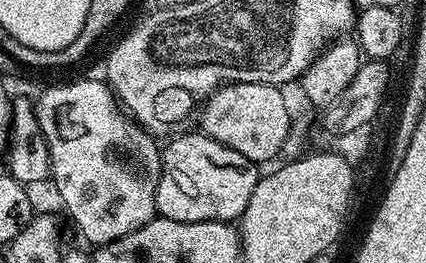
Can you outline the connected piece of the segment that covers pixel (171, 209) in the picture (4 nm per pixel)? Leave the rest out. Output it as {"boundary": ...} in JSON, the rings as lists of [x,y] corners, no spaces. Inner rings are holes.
{"boundary":[[[206,134],[180,135],[160,156],[160,180],[156,209],[161,219],[170,221],[222,221],[232,223],[250,205],[250,197],[262,178],[257,164],[234,148],[214,141]]]}

